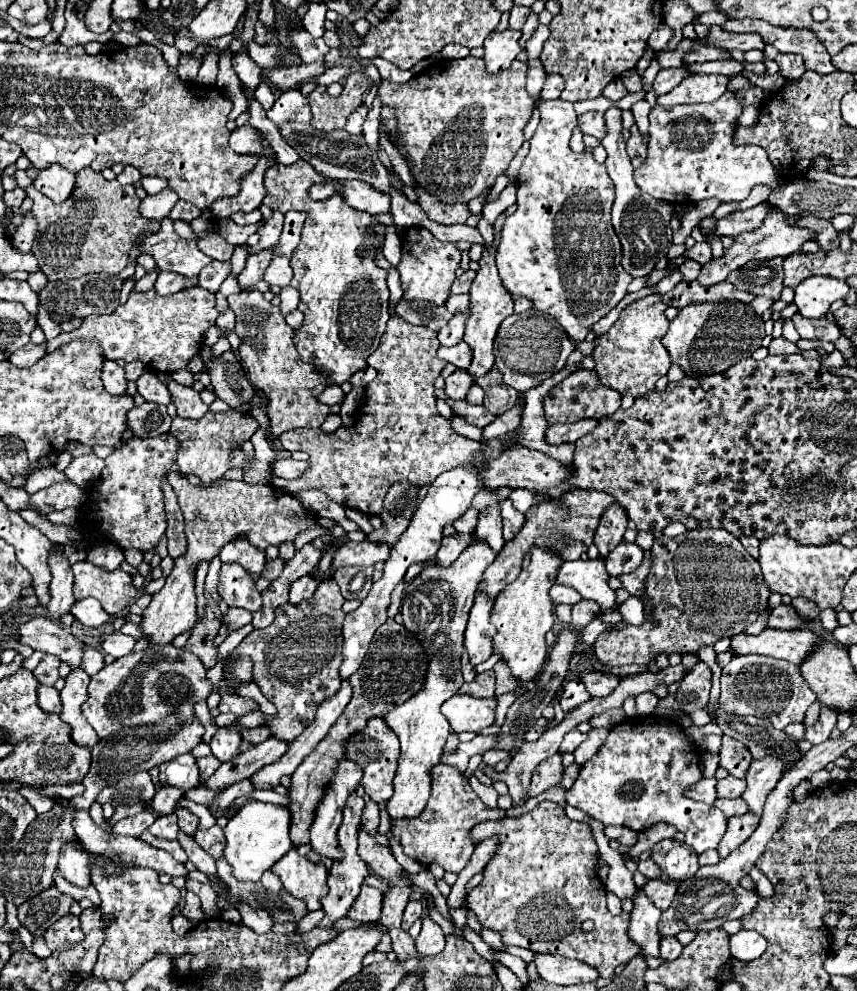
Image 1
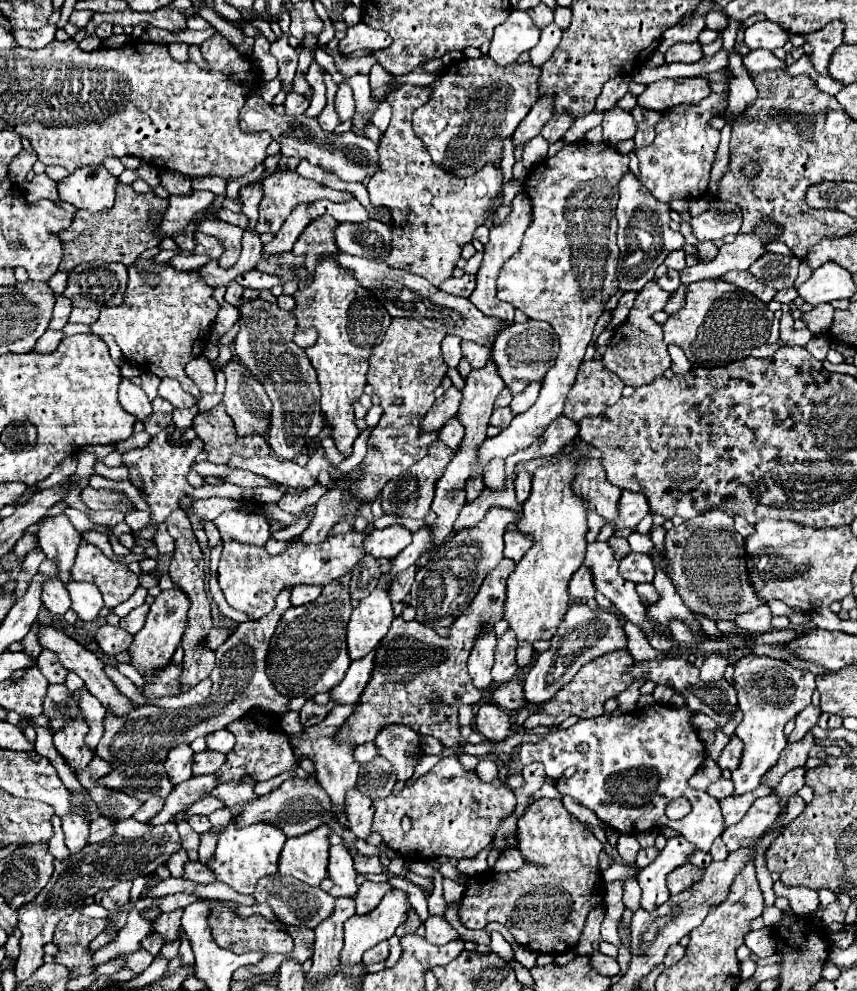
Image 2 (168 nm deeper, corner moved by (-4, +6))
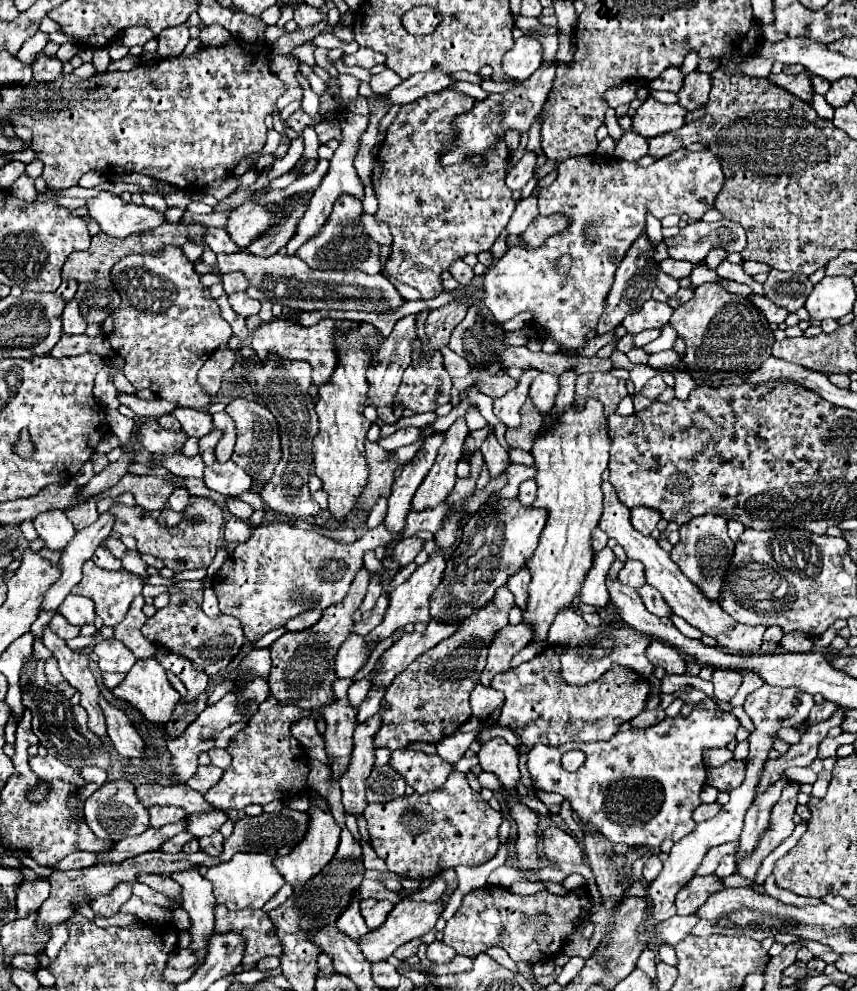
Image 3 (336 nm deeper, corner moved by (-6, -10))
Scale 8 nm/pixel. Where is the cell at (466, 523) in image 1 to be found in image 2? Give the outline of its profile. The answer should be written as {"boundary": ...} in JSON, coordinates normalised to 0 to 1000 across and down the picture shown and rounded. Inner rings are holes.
{"boundary":[[[555,480],[555,482],[551,482],[548,486],[546,486],[546,490],[544,490],[544,501],[546,501],[546,507],[551,507],[558,498],[560,498],[560,494],[565,492],[565,484],[562,484],[562,480]]]}

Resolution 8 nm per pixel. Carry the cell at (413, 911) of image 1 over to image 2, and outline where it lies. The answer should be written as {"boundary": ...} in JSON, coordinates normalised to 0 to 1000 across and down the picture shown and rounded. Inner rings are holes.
{"boundary":[[[481,918],[478,920],[478,924],[476,924],[476,928],[462,938],[462,945],[474,945],[474,942],[481,942],[481,940],[485,940],[485,936],[490,934],[490,926],[488,926],[488,922]]]}

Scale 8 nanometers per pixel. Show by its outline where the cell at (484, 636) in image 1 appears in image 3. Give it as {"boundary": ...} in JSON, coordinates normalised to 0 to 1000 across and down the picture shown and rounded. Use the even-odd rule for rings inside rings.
{"boundary":[[[555,690],[555,694],[548,700],[548,712],[551,712],[551,723],[558,725],[569,725],[579,714],[583,714],[588,708],[588,698],[576,696],[574,692]]]}

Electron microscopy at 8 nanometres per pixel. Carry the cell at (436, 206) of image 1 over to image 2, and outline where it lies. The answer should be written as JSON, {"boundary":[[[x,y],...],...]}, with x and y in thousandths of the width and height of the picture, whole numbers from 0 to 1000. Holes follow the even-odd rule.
{"boundary":[[[471,85],[450,99],[457,107],[457,121],[441,143],[443,172],[432,180],[429,194],[432,204],[450,208],[457,216],[457,242],[450,266],[474,270],[513,289],[527,279],[539,248],[551,242],[553,232],[569,220],[576,220],[586,208],[588,176],[576,165],[567,165],[555,176],[534,180],[504,163],[492,141],[481,131],[483,111],[499,103],[502,97],[504,89],[499,87]]]}

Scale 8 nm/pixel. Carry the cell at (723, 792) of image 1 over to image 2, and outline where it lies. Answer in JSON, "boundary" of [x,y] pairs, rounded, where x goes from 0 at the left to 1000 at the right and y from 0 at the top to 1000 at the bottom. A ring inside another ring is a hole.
{"boundary":[[[840,785],[840,787],[835,787],[833,791],[828,791],[828,793],[824,795],[824,799],[826,799],[831,805],[835,805],[835,807],[842,807],[842,805],[852,803],[852,799],[854,799],[854,791],[852,791],[852,787],[845,787],[845,785]]]}

